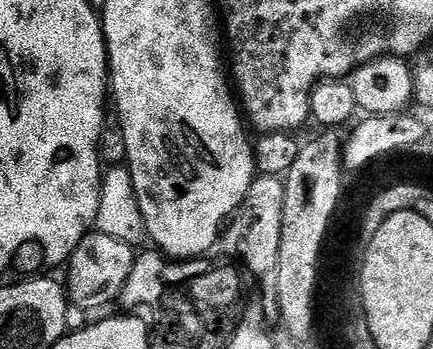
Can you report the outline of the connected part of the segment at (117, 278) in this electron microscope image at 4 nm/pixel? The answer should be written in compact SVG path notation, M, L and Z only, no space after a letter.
M88 232L65 263L65 293L70 305L80 312L88 312L114 303L123 290L125 280L129 278L129 272L137 266L135 253L127 242L98 232Z

